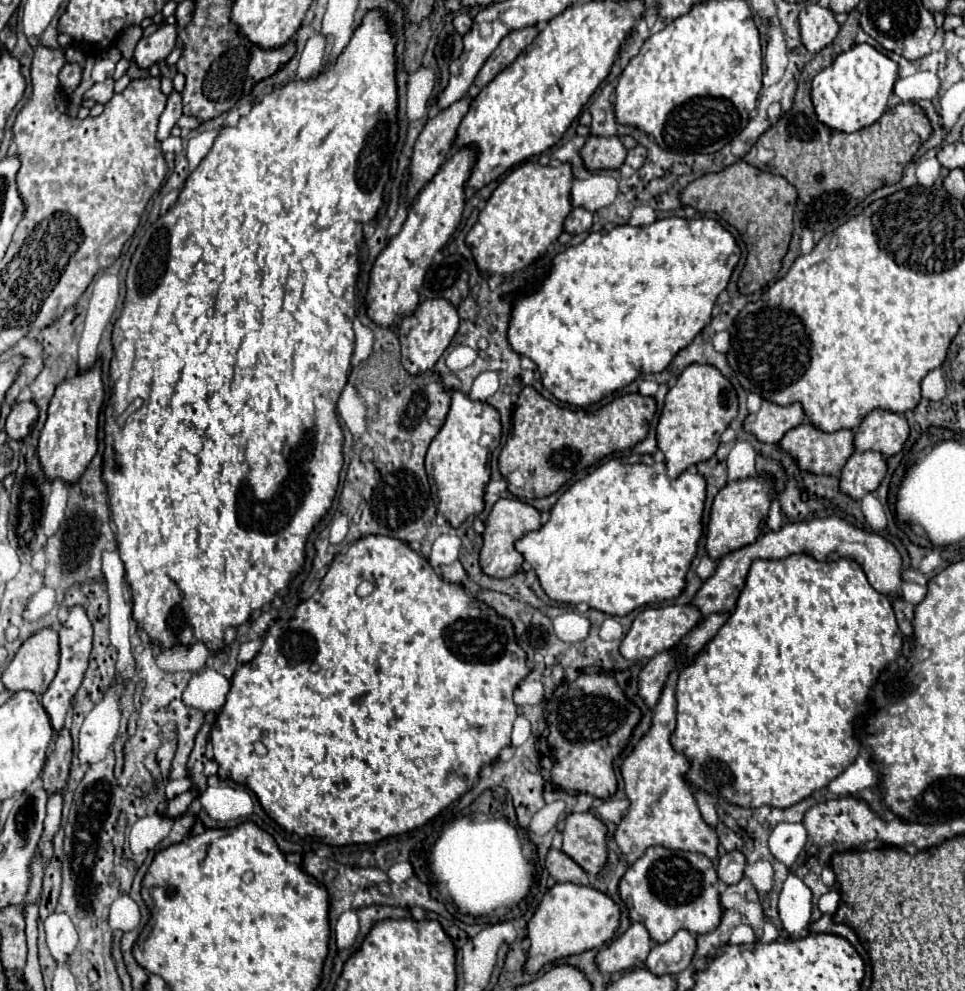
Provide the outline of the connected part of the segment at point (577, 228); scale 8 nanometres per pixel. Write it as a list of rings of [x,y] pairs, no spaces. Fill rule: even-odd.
[[[574,208],[564,222],[564,230],[568,234],[582,234],[582,232],[590,230],[592,220],[594,220],[592,212],[586,212],[586,208]]]

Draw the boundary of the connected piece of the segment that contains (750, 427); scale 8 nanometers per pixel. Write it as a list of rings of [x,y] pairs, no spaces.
[[[764,400],[762,408],[754,414],[748,414],[742,428],[750,434],[754,434],[760,442],[776,444],[780,438],[794,426],[804,422],[804,410],[800,404],[790,406],[778,406],[774,402]]]

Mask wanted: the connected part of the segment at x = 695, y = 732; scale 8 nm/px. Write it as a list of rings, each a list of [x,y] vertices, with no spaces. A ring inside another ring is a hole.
[[[792,554],[782,560],[754,560],[734,612],[722,624],[718,634],[706,644],[704,652],[698,652],[698,656],[686,668],[682,668],[678,676],[678,722],[670,736],[670,742],[676,752],[682,752],[690,760],[690,768],[684,774],[688,786],[692,788],[692,792],[702,790],[708,792],[714,800],[726,800],[740,808],[758,808],[764,804],[788,808],[812,796],[812,792],[826,788],[830,780],[842,774],[858,756],[860,742],[854,738],[854,718],[868,708],[870,688],[878,680],[880,672],[896,660],[898,652],[902,652],[902,632],[896,624],[890,598],[876,592],[868,584],[866,574],[858,562],[850,558],[840,558],[836,562],[818,562],[808,554]]]

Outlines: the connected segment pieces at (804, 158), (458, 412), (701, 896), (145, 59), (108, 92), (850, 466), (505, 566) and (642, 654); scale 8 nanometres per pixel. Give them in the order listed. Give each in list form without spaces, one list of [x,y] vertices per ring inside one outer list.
[[[852,10],[848,20],[840,26],[836,40],[814,54],[814,58],[804,66],[790,112],[782,114],[780,120],[760,136],[758,142],[760,146],[774,152],[772,160],[764,164],[764,170],[784,176],[798,192],[794,208],[796,232],[804,228],[812,232],[832,232],[834,228],[842,226],[852,216],[852,208],[860,204],[870,192],[886,184],[894,184],[902,178],[904,166],[912,162],[918,146],[932,134],[924,110],[914,102],[898,104],[896,108],[886,110],[878,122],[850,134],[832,130],[818,120],[810,100],[810,82],[820,70],[828,68],[838,54],[854,46],[856,32],[860,28],[858,20],[860,12]]]
[[[454,392],[446,422],[430,442],[424,460],[426,474],[440,500],[436,502],[436,510],[444,514],[452,528],[458,528],[468,516],[474,516],[484,508],[484,486],[490,480],[490,470],[486,464],[488,452],[478,444],[484,432],[500,436],[498,410],[486,402],[474,402],[462,392]]]
[[[650,846],[624,872],[618,888],[630,920],[644,924],[650,938],[658,944],[670,940],[670,936],[674,936],[674,932],[680,928],[688,930],[690,934],[708,934],[720,924],[722,906],[718,894],[718,876],[712,862],[700,852]]]
[[[164,24],[154,34],[142,38],[136,44],[136,52],[134,52],[136,64],[140,68],[150,68],[150,66],[162,62],[174,50],[176,34],[178,34],[178,30],[174,24]]]
[[[106,78],[104,82],[94,84],[86,94],[84,94],[83,105],[92,108],[94,104],[106,104],[114,94],[114,80]]]
[[[854,452],[842,468],[840,488],[846,496],[862,500],[864,494],[874,492],[886,474],[886,460],[880,452]]]
[[[498,500],[490,510],[490,516],[486,520],[486,530],[482,534],[482,538],[484,538],[484,544],[480,550],[482,572],[492,578],[508,578],[508,576],[516,574],[520,570],[520,564],[524,562],[524,558],[520,552],[516,552],[514,542],[518,538],[522,538],[526,532],[538,530],[540,526],[542,526],[540,512],[534,506],[520,502],[520,500]]]
[[[670,604],[670,606],[660,606],[660,608],[644,608],[634,618],[628,634],[624,636],[624,640],[620,644],[620,654],[626,660],[654,658],[656,654],[674,648],[686,636],[686,632],[690,632],[700,620],[702,620],[702,614],[692,604],[686,604],[686,606]]]

